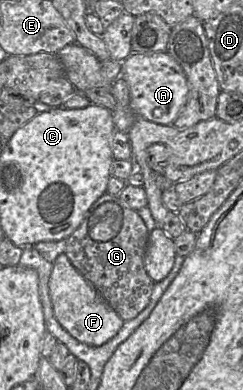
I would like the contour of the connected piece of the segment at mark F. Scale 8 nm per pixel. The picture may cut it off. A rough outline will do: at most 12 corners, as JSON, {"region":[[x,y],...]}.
{"region":[[53,262],[55,318],[101,346],[124,321],[71,264]]}

